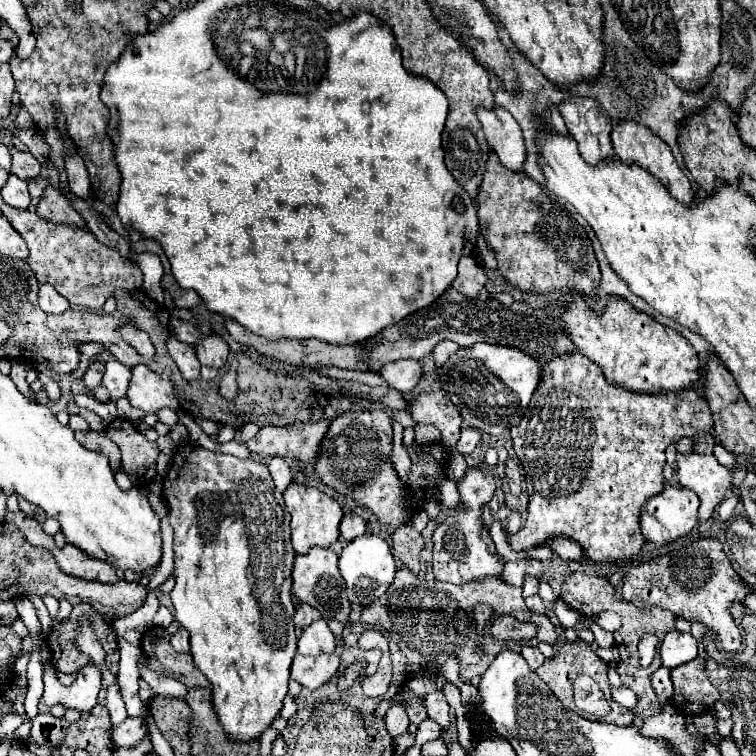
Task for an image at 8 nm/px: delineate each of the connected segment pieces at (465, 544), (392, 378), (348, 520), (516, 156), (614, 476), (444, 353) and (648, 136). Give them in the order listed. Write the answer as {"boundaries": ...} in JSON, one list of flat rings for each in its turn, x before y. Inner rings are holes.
{"boundaries":[[[469,470,458,482,457,488,464,504,464,510,456,510,454,516,448,518,448,524,442,522,434,530,434,564,432,572,436,580,452,582,452,584,466,584,466,582,480,582,490,576,500,576,504,570,504,564,496,558,496,548,494,542,482,526,480,518,480,508,482,504,490,502,496,482,490,470],[476,482,476,484,474,484]],[[396,360,388,362,388,366,384,366,380,374,390,388,404,394,418,384,422,376,422,364,418,360]],[[346,512,342,516,342,520,340,520,340,538,344,542,352,542,354,538,362,536,364,532,366,532,366,522,360,516,356,516,352,512]],[[498,106,492,110,478,108,476,114,486,134,486,142,492,148,492,152,498,154,502,166,506,166,512,172,524,172,526,146,522,130,518,122,512,118,512,114]],[[568,354,568,356,556,356,554,360,550,360,548,364,542,366,542,380,540,386,536,388,536,394,532,396,528,410,524,412,524,418,520,420,518,426,512,428,512,444,516,450,518,460,524,466,524,480,526,480,526,488,530,494,530,504,528,504,528,516,526,522,522,526,522,530,514,536,510,536,510,546,512,550,526,550,526,548,534,548,542,542,546,542,548,538,554,536,566,536,576,540,582,550,594,560,594,562,614,562,614,560,624,560,634,556,642,546,644,546,644,536,640,532,640,524,638,524,638,516,642,506,646,504,646,500,654,494,658,494,664,488,664,476,662,476,662,468,664,468,664,452,670,444,676,444,680,438,684,436,692,436,698,432,710,432,712,430,712,414,710,408,706,404,704,398,700,398,696,394,696,390,684,390,678,394,636,394,636,392,628,392,620,386,612,386,606,382,602,368,592,362,590,358,582,356,582,354]],[[444,340,444,342,440,342,436,348,434,348,434,352,432,352,432,356,434,356,434,364,436,364,436,368,440,370,444,364,446,364,446,360,456,352,456,348,460,348,456,342,452,342,452,340]],[[630,120,628,122,622,122,622,124,616,124,614,130,612,130,612,146,614,146,616,156,624,164,640,164,644,170,648,170,652,176,656,176,678,202,682,202,684,206,692,204,694,192,690,190,690,182,688,182,686,174,676,164,672,152,668,148,668,144,664,144,650,128,640,126,638,122,630,122]]]}

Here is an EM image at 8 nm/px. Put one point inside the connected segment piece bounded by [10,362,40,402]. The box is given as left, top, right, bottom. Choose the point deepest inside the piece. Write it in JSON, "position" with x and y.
{"position":[19,369]}

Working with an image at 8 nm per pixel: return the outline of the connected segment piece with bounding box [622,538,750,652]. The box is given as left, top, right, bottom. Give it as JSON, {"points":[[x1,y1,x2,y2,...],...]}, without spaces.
{"points":[[702,538,682,550,634,566,628,570,622,582,622,596,626,602,640,608,668,608,688,622,700,622,718,634,718,640,726,652,736,652,741,647,742,637,730,616,730,604,742,602,750,590,740,582,738,572,732,568,718,540]]}

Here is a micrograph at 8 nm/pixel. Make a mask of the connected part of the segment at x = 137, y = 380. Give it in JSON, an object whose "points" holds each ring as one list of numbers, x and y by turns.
{"points":[[146,364,132,368,128,400,134,408,140,408,144,412,158,412,164,406,176,410,180,406,168,372,152,372]]}

